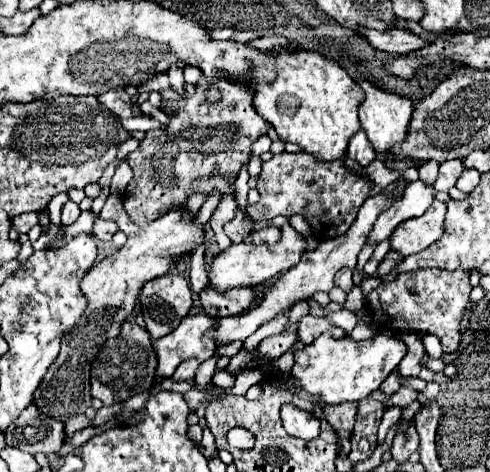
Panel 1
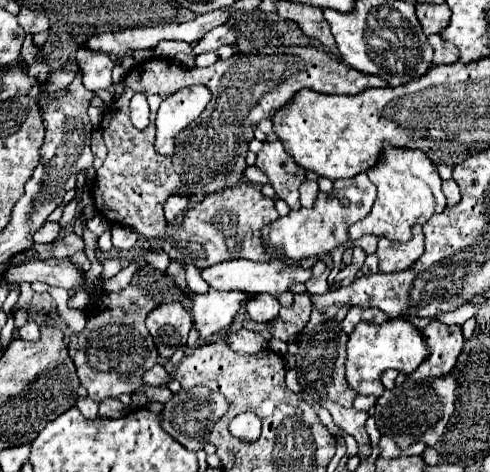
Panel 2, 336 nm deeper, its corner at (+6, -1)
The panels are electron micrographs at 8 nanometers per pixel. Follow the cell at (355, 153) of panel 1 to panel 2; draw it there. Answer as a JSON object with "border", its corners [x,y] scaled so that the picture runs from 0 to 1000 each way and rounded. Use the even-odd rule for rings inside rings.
{"border":[[[743,364],[714,381],[686,381],[678,415],[651,407],[637,441],[612,441],[608,449],[592,449],[588,458],[567,462],[539,483],[535,508],[543,513],[543,530],[559,534],[563,521],[576,521],[580,538],[596,551],[612,551],[616,542],[661,542],[678,525],[710,508],[710,479],[739,466],[755,449],[763,419],[767,398]]]}

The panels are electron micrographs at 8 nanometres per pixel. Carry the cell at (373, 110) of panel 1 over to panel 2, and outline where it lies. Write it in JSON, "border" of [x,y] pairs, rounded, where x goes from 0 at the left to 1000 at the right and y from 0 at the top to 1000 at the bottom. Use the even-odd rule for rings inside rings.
{"border":[[[788,309],[776,339],[780,343],[771,343],[771,352],[751,360],[751,377],[771,403],[767,428],[755,453],[739,462],[739,470],[714,479],[714,508],[763,496],[763,500],[788,500],[808,513],[829,513],[841,504],[841,479],[869,475],[886,453],[898,453],[910,441],[902,381],[894,373],[890,352],[857,318]]]}

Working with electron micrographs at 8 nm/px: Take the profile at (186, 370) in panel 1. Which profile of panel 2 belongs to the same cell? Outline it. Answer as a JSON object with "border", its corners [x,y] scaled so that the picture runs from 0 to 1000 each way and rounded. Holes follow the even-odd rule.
{"border":[[[318,771],[318,775],[314,775],[310,784],[302,784],[290,801],[294,801],[294,814],[298,814],[298,818],[335,818],[335,814],[343,814],[347,792],[335,784],[335,775]]]}

